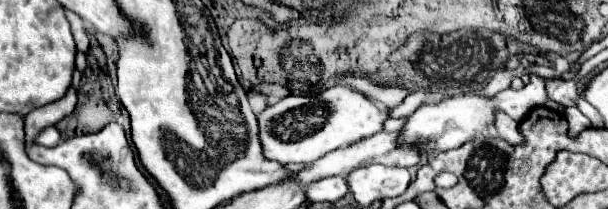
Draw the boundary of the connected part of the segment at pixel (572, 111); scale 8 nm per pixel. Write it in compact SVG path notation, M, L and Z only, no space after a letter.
M567 107L565 109L565 119L569 121L569 133L571 135L577 135L579 131L583 131L583 129L587 129L591 123L589 123L589 119L577 109L577 107Z

